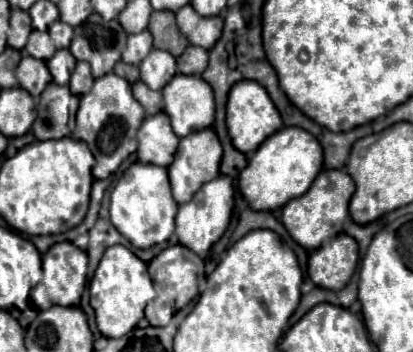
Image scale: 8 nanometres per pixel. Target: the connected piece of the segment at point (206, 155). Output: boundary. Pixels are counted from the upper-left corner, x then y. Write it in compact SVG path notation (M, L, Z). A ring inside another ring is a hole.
M212 128L192 132L190 136L180 138L180 146L178 146L178 152L174 156L174 162L168 166L168 176L170 176L170 184L172 184L172 196L174 196L176 204L190 202L194 192L198 192L198 188L202 184L218 178L220 160L222 160L222 146L220 146L220 140L218 140L218 136L216 136L216 132Z

